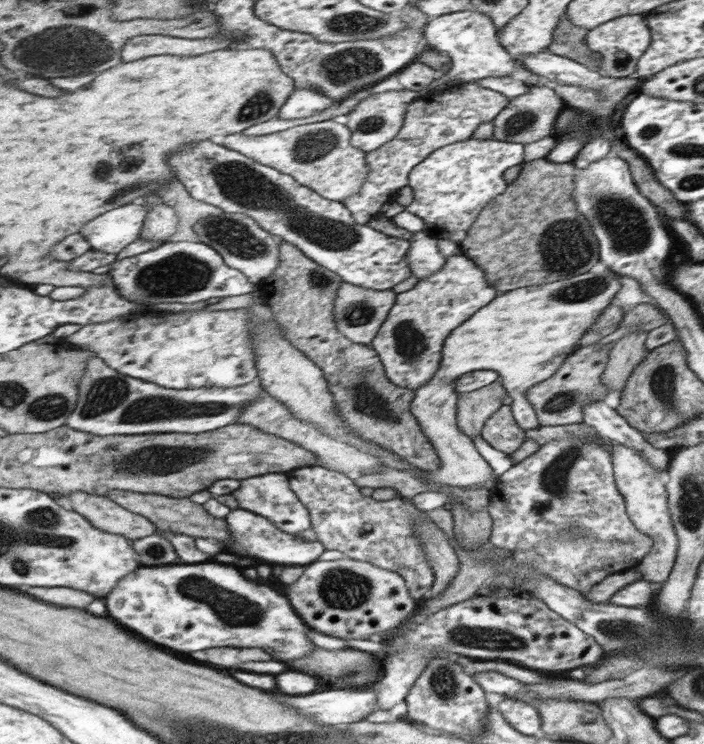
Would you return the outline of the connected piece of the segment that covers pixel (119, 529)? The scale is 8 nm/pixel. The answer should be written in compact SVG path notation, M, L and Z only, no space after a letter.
M74 492L68 496L72 509L90 519L96 528L122 534L132 541L156 535L158 525L142 514L136 514L109 496Z

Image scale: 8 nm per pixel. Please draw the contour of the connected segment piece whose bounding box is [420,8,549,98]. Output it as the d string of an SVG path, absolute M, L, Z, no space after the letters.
M471 8L434 17L433 20L430 20L425 27L424 45L450 56L451 66L445 74L440 75L432 84L422 88L420 96L426 98L441 93L450 85L459 85L463 82L476 81L488 77L512 76L514 72L524 72L524 70L527 78L523 82L526 82L526 84L538 87L548 85L549 83L538 76L538 74L532 75L530 70L526 70L520 62L517 62L515 57L510 55L498 43L497 30L496 24L492 22L492 18L488 14L476 12L476 10Z

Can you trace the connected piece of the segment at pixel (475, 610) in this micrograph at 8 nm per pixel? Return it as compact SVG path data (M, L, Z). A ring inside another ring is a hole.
M482 591L468 600L453 604L430 615L430 618L420 626L408 627L404 636L398 637L399 651L386 654L385 672L382 680L373 685L376 692L376 709L387 711L398 703L406 700L413 685L418 680L418 674L426 670L426 665L434 658L436 648L453 652L457 656L468 656L472 659L509 661L523 665L535 671L546 670L552 675L563 675L578 667L596 667L606 658L604 649L593 636L579 629L573 621L566 620L562 615L554 612L545 601L533 597L526 591Z

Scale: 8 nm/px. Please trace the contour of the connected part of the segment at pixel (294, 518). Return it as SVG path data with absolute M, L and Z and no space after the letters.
M274 473L244 479L242 487L234 491L233 496L238 500L240 508L268 517L284 532L296 535L300 534L300 532L309 531L312 528L310 510L302 502L298 493L292 490L288 473Z

